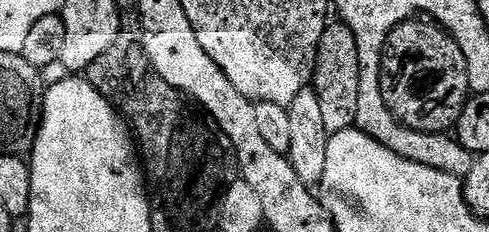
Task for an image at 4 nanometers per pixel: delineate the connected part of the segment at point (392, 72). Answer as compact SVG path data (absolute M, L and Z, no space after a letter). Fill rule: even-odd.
M412 18L404 24L398 24L389 34L387 46L383 50L381 87L391 112L407 128L430 134L443 132L446 128L454 129L458 125L459 116L463 113L463 107L467 105L469 93L473 88L473 77L470 68L467 67L467 56L450 32L430 19Z

